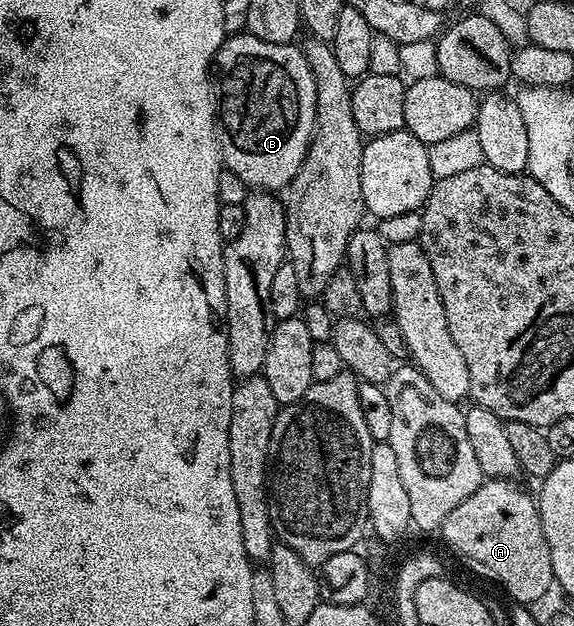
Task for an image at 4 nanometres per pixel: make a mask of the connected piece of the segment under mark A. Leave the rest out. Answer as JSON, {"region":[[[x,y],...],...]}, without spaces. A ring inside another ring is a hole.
{"region":[[[491,478],[482,481],[481,487],[459,508],[451,511],[451,516],[442,524],[439,531],[440,537],[445,537],[445,542],[474,570],[482,574],[489,582],[498,582],[517,604],[533,604],[537,602],[549,589],[554,589],[553,565],[551,552],[547,548],[547,540],[541,523],[541,511],[537,509],[537,498],[529,495],[521,486],[516,486],[516,481],[507,478]]]}

